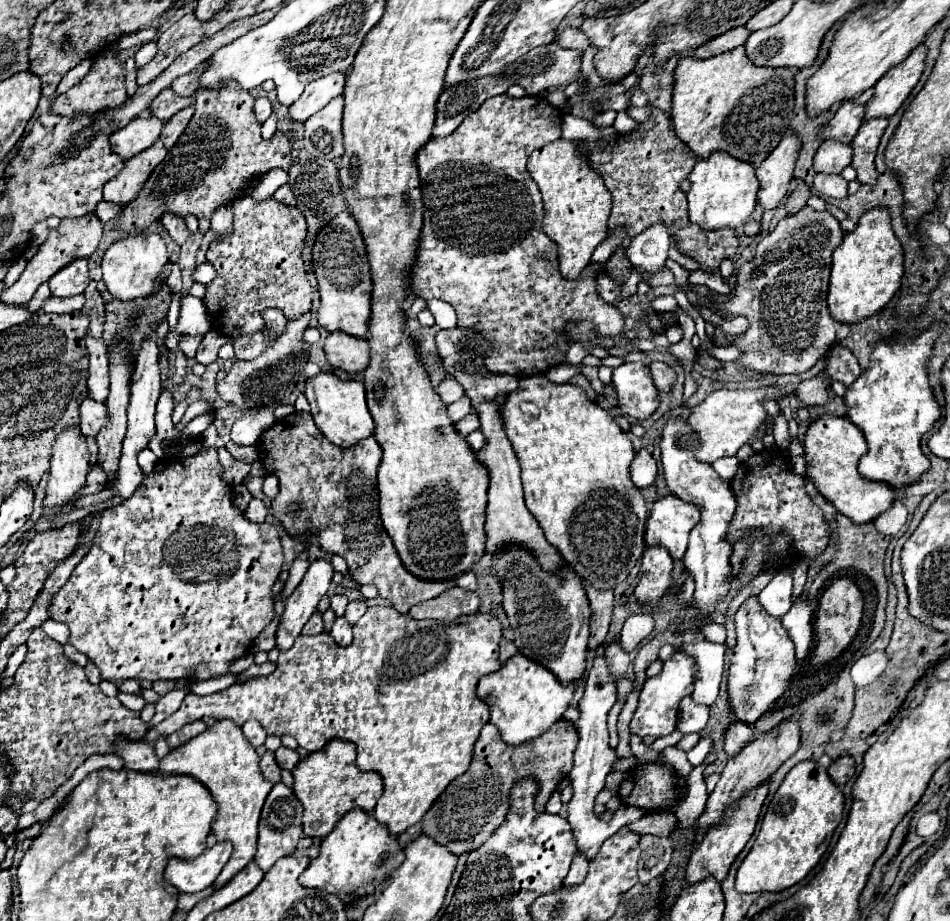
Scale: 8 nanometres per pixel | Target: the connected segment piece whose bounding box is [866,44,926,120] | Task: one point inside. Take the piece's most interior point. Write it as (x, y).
(888, 96)

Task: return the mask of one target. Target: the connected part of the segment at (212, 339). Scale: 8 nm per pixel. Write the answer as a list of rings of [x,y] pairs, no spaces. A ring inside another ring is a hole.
[[[210,330],[210,332],[202,338],[202,342],[200,342],[200,346],[198,346],[196,360],[198,360],[200,364],[204,364],[204,366],[216,362],[216,360],[218,360],[218,348],[224,346],[226,342],[228,342],[226,336],[216,336],[216,332]]]

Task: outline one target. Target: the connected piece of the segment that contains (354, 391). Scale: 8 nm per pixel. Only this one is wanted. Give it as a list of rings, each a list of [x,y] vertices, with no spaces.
[[[318,372],[314,378],[306,380],[306,398],[310,402],[312,418],[318,430],[336,446],[350,448],[360,440],[374,434],[374,420],[366,406],[364,382],[360,380],[340,380],[330,372]]]

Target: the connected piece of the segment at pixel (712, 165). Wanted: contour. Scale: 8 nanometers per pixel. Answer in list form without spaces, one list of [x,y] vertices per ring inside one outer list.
[[[712,152],[708,158],[698,160],[688,180],[690,180],[690,190],[686,192],[688,214],[690,220],[700,228],[706,230],[720,230],[724,226],[738,228],[750,218],[756,206],[756,194],[760,190],[760,182],[756,178],[754,166],[726,152]]]

